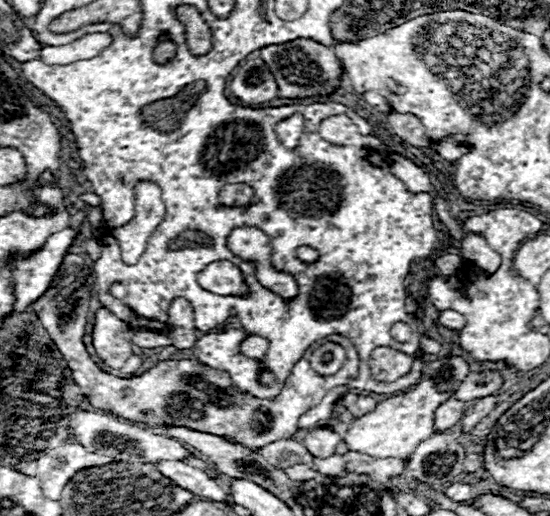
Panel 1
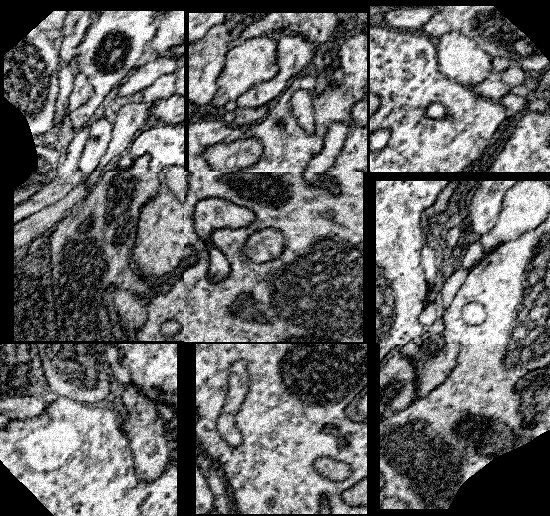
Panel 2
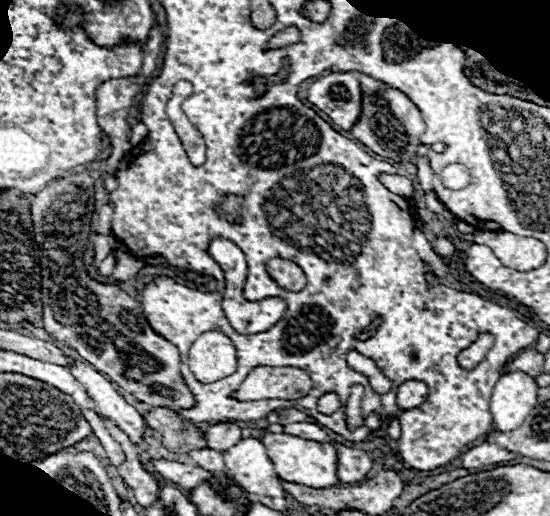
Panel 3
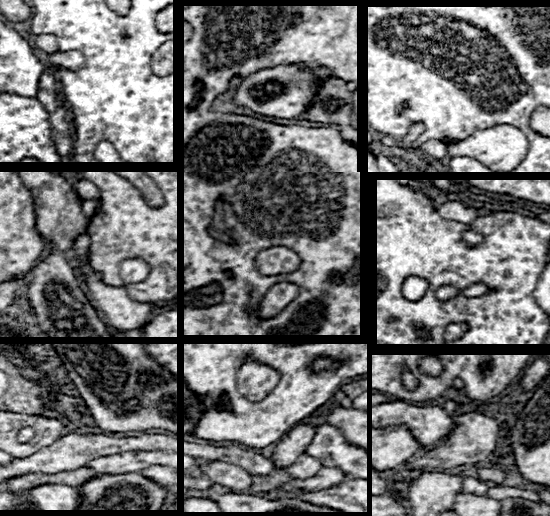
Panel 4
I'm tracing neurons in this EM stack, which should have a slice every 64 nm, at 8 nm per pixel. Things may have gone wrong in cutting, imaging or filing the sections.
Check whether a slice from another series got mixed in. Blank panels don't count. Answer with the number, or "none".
none

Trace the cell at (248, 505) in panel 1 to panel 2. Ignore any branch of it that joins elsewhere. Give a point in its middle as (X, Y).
(143, 76)

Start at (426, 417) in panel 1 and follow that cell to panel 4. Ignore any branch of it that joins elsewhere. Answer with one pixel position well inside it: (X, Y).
(385, 449)

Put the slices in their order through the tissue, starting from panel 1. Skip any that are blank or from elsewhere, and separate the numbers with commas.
1, 3, 2, 4

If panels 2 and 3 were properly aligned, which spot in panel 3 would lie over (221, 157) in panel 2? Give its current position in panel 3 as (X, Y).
(263, 383)

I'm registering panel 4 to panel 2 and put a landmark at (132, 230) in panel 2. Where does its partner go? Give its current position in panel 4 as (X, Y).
(169, 370)

